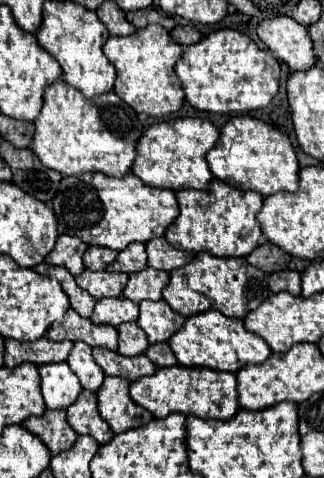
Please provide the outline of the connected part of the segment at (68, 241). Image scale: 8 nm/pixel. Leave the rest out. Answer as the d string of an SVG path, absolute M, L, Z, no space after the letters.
M61 234L57 238L55 248L45 256L47 264L57 264L57 266L65 266L73 276L77 276L85 266L83 266L83 252L85 252L87 244L81 242L75 236L69 234Z

